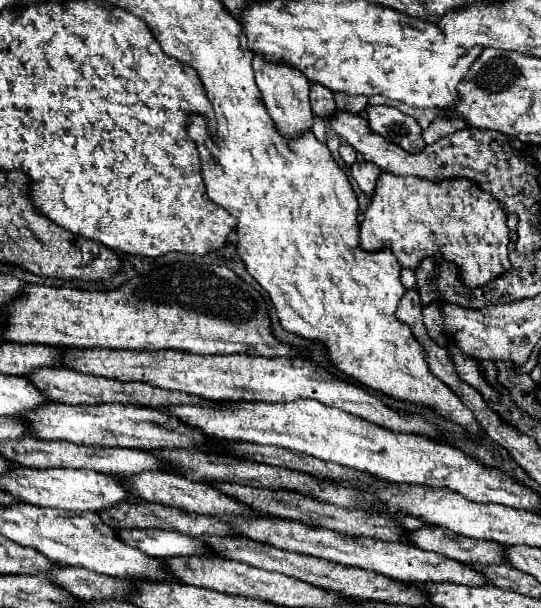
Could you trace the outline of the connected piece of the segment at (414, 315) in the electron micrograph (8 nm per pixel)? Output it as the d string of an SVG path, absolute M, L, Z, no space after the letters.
M409 289L409 291L403 295L403 299L401 299L395 315L397 315L399 321L403 321L403 323L407 323L407 325L411 327L411 331L413 331L413 335L415 335L417 341L425 343L425 341L429 341L429 335L427 335L427 329L425 329L425 325L423 325L421 307L423 307L423 305L421 305L419 293L417 293L415 289Z

